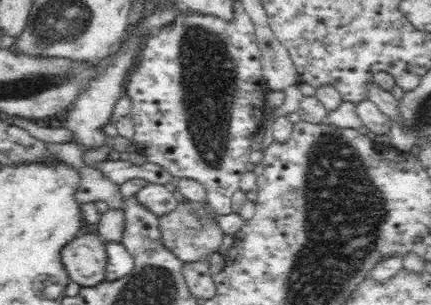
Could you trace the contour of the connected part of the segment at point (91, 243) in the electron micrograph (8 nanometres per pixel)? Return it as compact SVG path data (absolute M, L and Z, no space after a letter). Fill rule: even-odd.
M86 233L63 247L61 260L70 281L81 287L105 284L108 256L106 243L97 234Z

